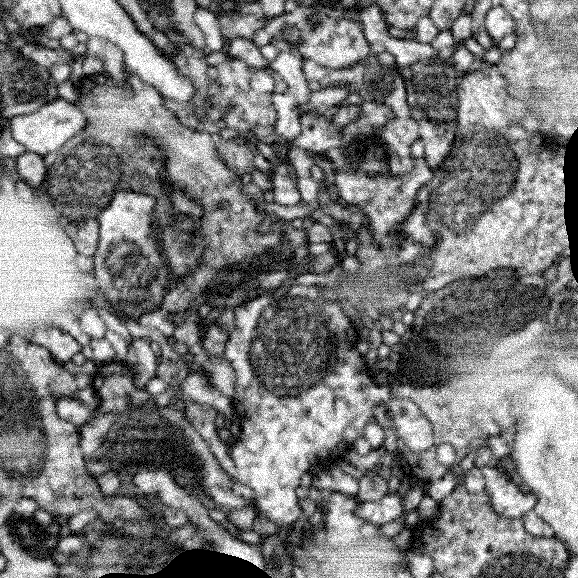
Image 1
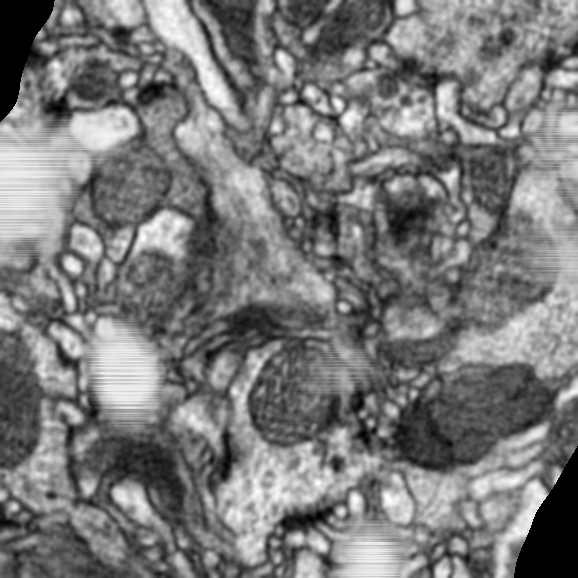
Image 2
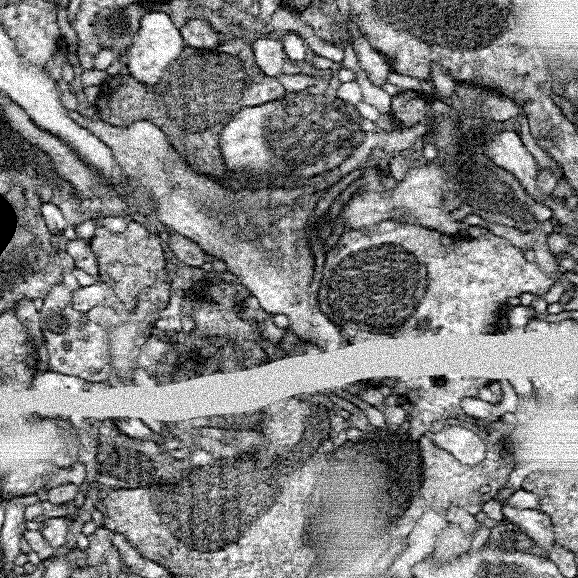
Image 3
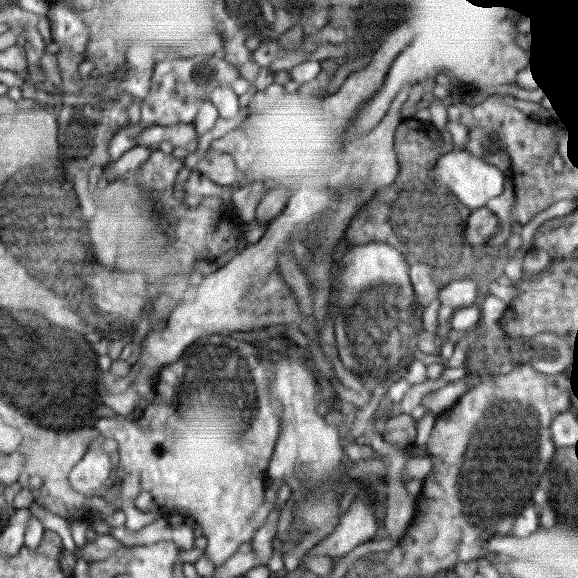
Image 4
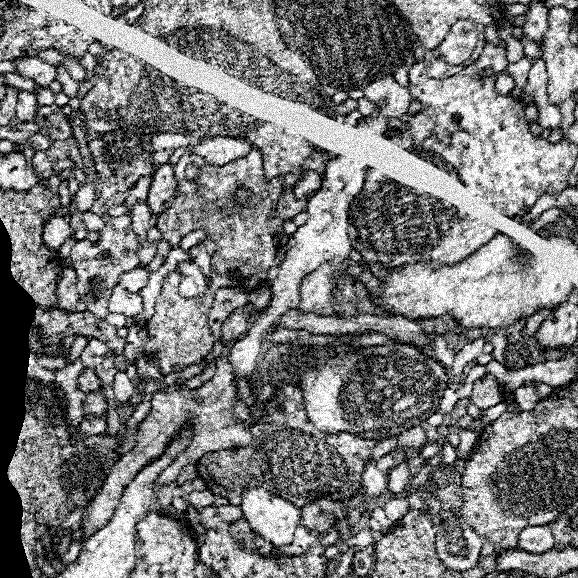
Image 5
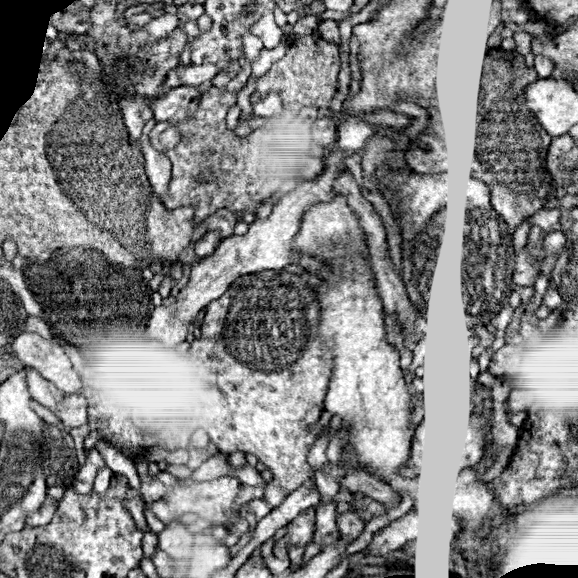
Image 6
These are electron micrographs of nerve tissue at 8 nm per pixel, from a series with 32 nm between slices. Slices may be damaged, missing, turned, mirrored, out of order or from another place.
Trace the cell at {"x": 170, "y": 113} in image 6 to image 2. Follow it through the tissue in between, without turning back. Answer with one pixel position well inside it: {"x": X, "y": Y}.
{"x": 431, "y": 189}

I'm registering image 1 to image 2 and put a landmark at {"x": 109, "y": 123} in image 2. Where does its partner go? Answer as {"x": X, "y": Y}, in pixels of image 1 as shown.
{"x": 50, "y": 120}

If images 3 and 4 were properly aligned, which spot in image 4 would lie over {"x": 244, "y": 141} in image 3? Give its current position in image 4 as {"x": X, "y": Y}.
{"x": 378, "y": 265}

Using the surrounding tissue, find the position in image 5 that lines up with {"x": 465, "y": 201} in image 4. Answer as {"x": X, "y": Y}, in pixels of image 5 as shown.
{"x": 290, "y": 505}

